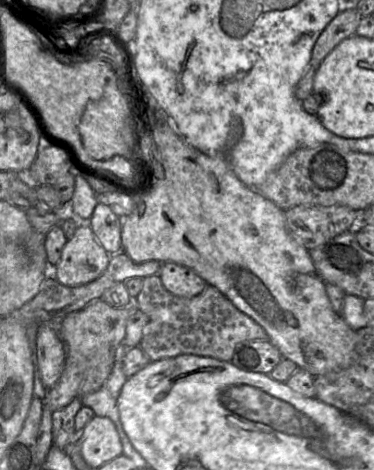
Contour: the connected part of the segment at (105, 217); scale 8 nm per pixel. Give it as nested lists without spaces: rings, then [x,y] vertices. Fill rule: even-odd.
[[[98,202],[89,225],[100,243],[110,254],[114,255],[122,250],[121,230],[123,219],[116,215],[109,206]]]

